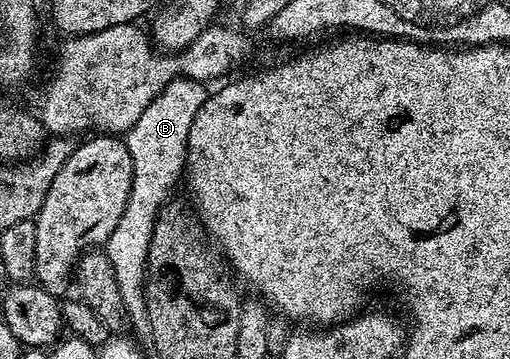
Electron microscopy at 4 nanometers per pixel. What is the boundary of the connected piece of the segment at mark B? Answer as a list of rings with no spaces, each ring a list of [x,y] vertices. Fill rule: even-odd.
[[[185,76],[173,78],[166,87],[140,112],[140,120],[128,131],[124,141],[132,160],[132,192],[126,201],[120,224],[108,236],[104,252],[112,264],[120,296],[124,299],[124,312],[129,329],[139,343],[150,342],[152,324],[148,320],[146,303],[146,257],[152,240],[152,232],[159,221],[158,209],[166,202],[170,189],[183,177],[186,169],[186,145],[192,120],[206,102],[208,90],[205,85]]]

